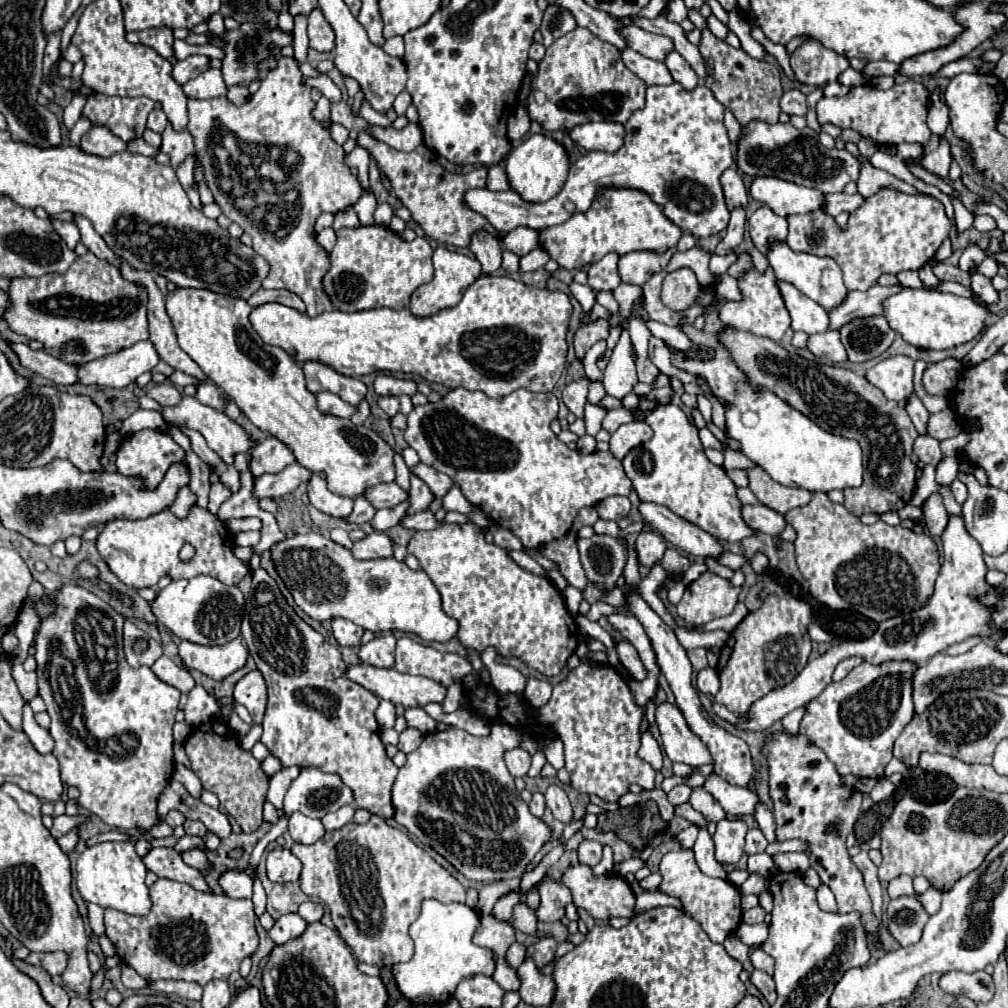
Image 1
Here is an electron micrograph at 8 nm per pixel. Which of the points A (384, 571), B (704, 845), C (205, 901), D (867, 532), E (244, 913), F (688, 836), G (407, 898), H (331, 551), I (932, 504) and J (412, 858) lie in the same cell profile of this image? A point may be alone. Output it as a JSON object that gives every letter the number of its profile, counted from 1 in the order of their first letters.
{"A":1,"B":2,"C":3,"D":4,"E":3,"F":5,"G":6,"H":1,"I":7,"J":6}

